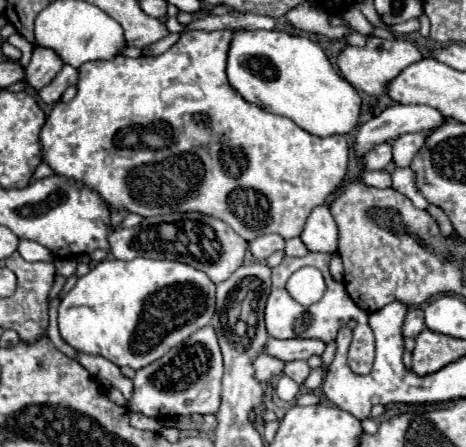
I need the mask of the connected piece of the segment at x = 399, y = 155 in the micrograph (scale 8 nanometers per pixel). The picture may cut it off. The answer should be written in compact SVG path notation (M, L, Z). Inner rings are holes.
M416 132L416 134L404 134L396 138L394 146L394 162L396 166L410 166L414 154L424 146L424 140L430 132Z

